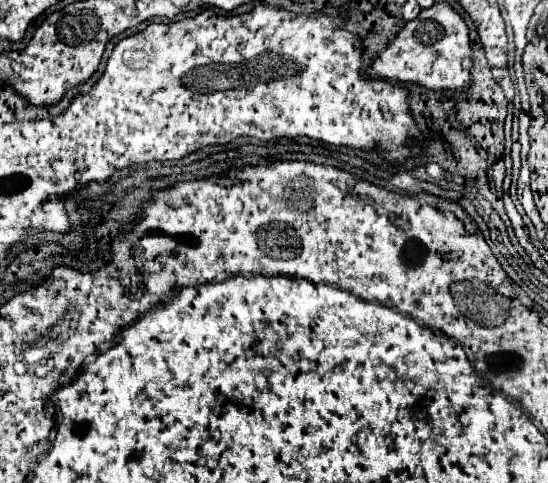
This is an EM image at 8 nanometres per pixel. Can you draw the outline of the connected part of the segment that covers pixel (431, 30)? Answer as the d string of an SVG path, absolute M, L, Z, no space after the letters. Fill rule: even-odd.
M434 3L422 9L414 21L408 21L398 37L378 53L368 75L418 83L428 89L460 89L470 83L472 47L464 19L448 3Z

